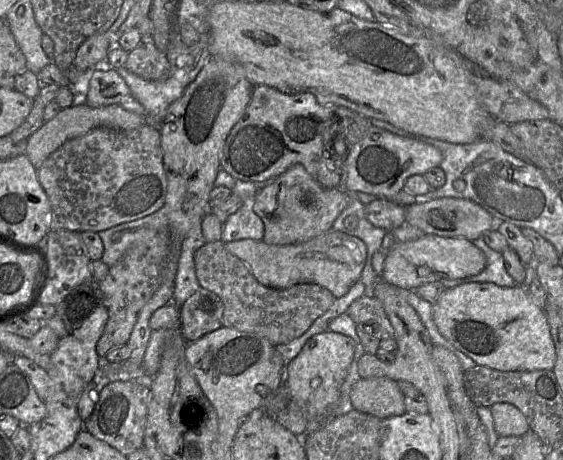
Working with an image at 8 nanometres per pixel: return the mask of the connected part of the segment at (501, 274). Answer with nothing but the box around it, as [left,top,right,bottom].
[440,237,517,288]

